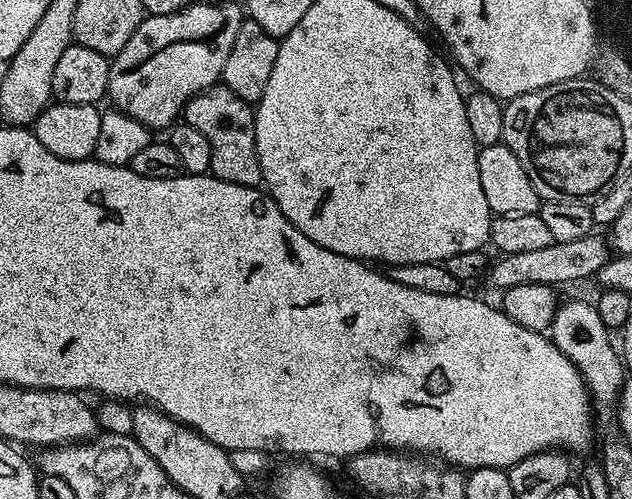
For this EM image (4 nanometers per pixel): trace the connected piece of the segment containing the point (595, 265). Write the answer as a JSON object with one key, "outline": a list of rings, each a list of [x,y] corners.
{"outline":[[[593,232],[582,236],[582,240],[551,242],[546,248],[497,257],[498,260],[493,266],[491,263],[486,278],[489,278],[500,292],[514,288],[514,284],[546,284],[561,288],[560,286],[566,285],[567,282],[580,282],[583,278],[595,279],[598,268],[602,268],[602,264],[606,264],[610,257],[609,239],[599,238],[598,234]]]}

